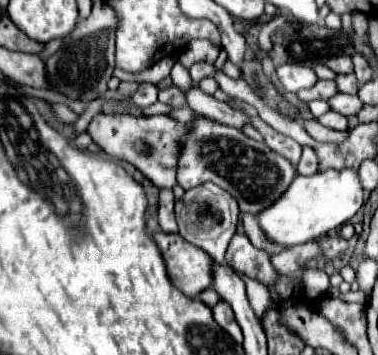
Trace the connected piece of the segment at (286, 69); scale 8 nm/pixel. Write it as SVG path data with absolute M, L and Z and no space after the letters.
M297 63L277 67L277 75L279 75L283 87L293 93L297 93L301 89L311 89L319 81L313 69L309 69L305 65L297 65Z

